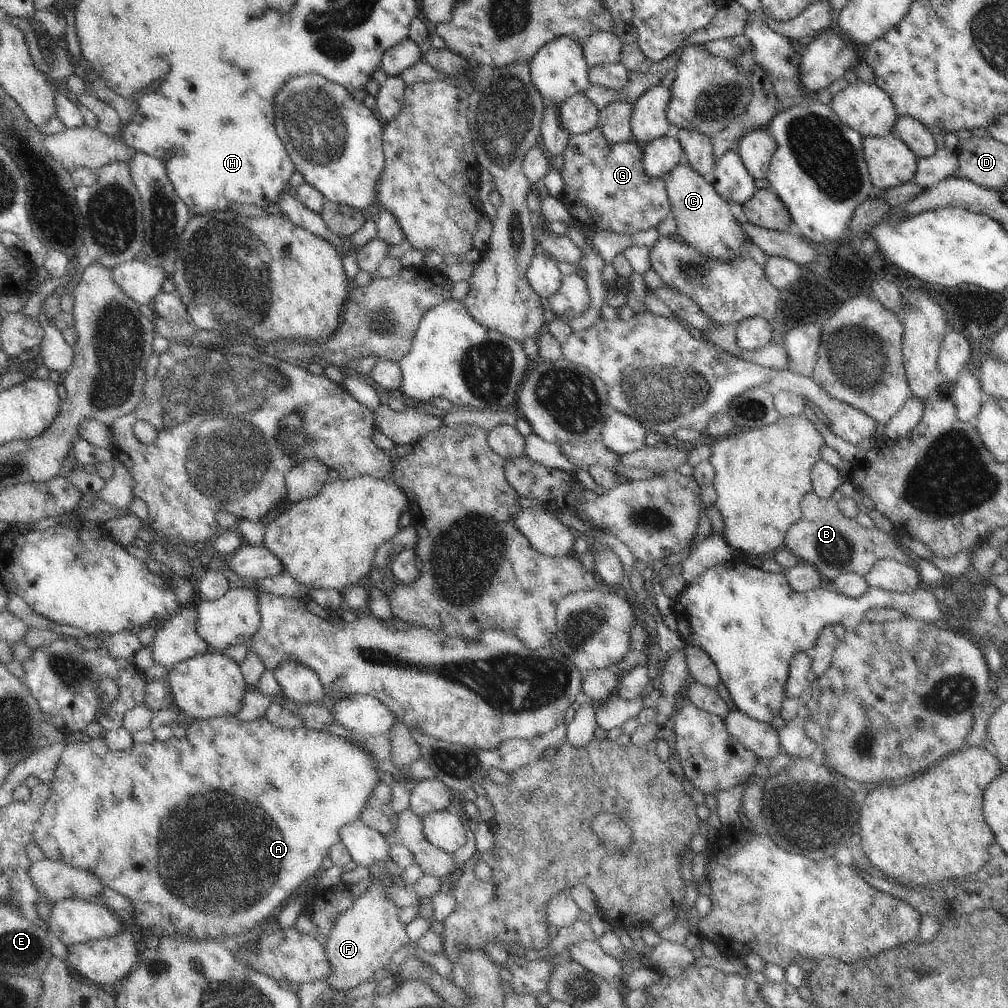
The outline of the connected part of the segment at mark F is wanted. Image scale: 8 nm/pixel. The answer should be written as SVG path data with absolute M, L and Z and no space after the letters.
M377 863L370 867L370 877L375 878L371 888L337 919L324 943L328 963L332 964L332 970L324 981L330 984L329 988L344 991L347 995L356 986L366 984L376 970L400 955L404 946L409 944L407 931L397 914L399 908L389 899L397 890L391 884L385 865Z

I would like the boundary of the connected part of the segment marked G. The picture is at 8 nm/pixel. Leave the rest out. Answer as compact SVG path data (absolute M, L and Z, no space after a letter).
M596 127L593 132L589 131L588 133L583 133L580 135L572 135L568 140L563 156L564 166L561 170L562 183L561 191L559 192L564 194L564 196L562 196L562 204L567 206L567 210L570 212L570 216L576 220L576 226L580 228L587 228L592 233L599 231L610 231L626 235L633 235L637 233L640 234L641 232L648 231L650 229L657 229L660 222L664 221L667 218L669 212L671 212L671 202L667 194L665 179L650 177L644 171L643 147L640 144L637 144L634 140L618 144L610 144L610 142L604 140L602 132L600 132L600 128Z

